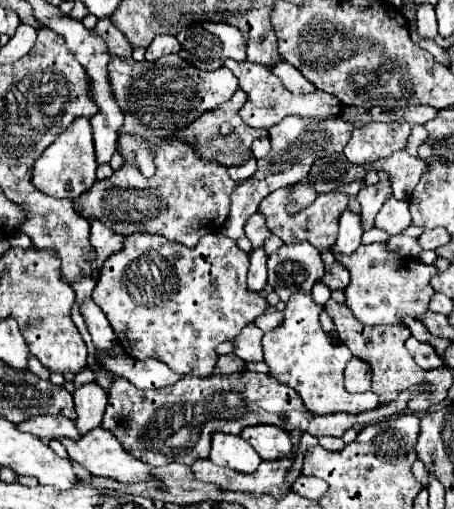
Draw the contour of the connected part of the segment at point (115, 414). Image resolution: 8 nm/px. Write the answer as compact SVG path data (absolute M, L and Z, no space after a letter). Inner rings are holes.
M240 371L236 375L212 373L208 377L186 373L172 387L160 389L138 389L128 379L118 377L112 381L110 387L102 427L110 429L120 439L124 449L144 463L150 463L154 467L168 463L192 465L198 459L208 459L212 435L216 431L240 435L244 427L274 425L284 431L300 429L314 437L342 437L344 431L354 425L368 425L374 421L390 419L396 413L404 413L408 401L420 393L430 393L430 385L418 383L416 387L408 387L392 403L386 403L372 411L360 414L312 415L304 407L304 403L300 403L300 395L296 395L292 387L282 385L264 373Z

